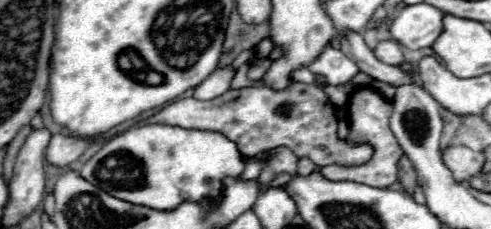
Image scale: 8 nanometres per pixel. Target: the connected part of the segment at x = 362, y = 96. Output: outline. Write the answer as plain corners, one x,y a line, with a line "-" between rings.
360,88
350,96
350,134
348,140
358,142
364,140
368,144
374,146
376,154
372,156
370,162
362,164
362,166
324,166
320,170
320,174
328,180
352,180
352,182
360,182
366,186
374,186
374,188
386,188
390,184
396,182
398,176
398,160
404,154
400,144
394,140
394,134
390,132
388,120
392,114
392,104
378,92
374,92
372,88

